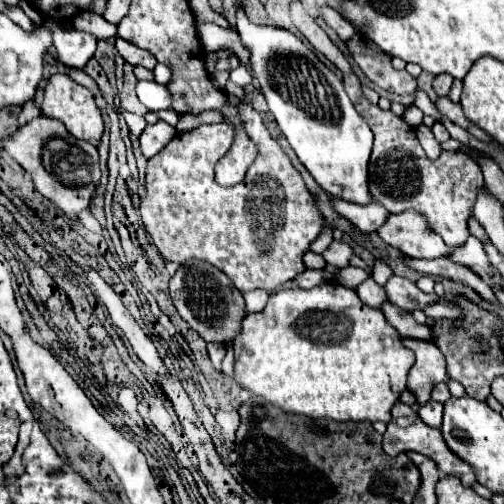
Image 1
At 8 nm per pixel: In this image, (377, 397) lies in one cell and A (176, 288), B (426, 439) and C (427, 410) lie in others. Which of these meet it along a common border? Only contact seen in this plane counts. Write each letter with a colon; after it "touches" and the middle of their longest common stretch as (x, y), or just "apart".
A: touches (241, 328)
B: touches (391, 412)
C: apart

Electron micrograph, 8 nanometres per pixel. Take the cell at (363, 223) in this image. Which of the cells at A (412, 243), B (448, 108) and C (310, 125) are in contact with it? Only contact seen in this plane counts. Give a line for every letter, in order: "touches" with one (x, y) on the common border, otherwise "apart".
A: touches (382, 223)
B: apart
C: touches (350, 201)

